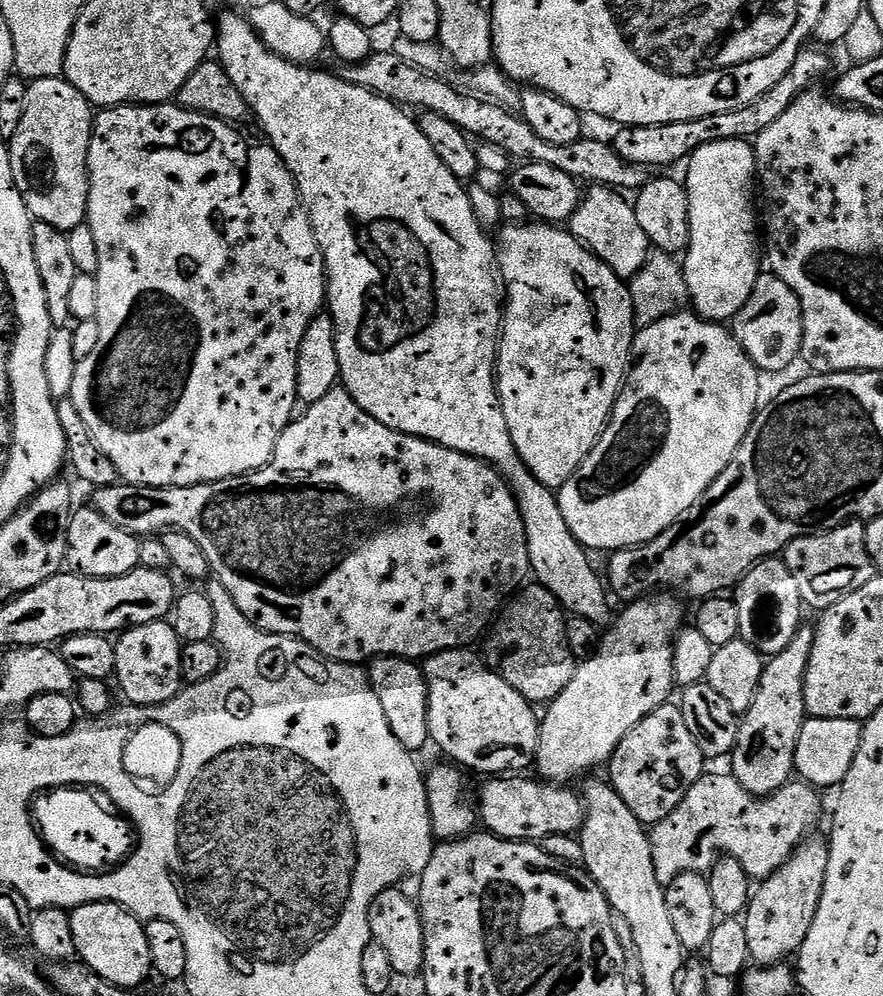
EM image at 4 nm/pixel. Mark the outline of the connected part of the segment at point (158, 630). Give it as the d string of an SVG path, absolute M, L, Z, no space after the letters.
M167 619L155 620L137 628L119 633L116 645L114 680L120 683L120 692L127 703L142 708L170 702L185 687L182 678L182 641L176 637Z

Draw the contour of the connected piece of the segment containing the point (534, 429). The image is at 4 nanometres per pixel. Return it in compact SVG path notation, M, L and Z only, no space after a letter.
M543 222L505 223L499 229L498 235L500 237L495 237L494 247L502 288L506 293L506 315L500 337L500 354L496 357L496 389L500 395L502 414L506 414L506 426L510 430L514 450L518 450L522 462L530 470L530 474L538 478L538 482L553 490L559 490L571 476L576 475L578 466L582 466L590 450L594 450L598 438L604 433L608 419L612 417L620 390L626 383L630 371L630 357L633 355L632 343L635 342L638 331L632 294L629 285L616 276L614 270L610 270L610 266L606 266L591 250L584 247L571 231L563 227Z

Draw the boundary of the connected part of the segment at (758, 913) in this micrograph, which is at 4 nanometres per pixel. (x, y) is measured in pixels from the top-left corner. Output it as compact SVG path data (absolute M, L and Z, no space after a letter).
M816 835L805 838L779 870L755 885L748 907L742 913L753 965L785 963L799 953L802 942L806 942L806 934L810 934L810 926L818 914L822 886L826 886L826 866L830 862L827 839Z

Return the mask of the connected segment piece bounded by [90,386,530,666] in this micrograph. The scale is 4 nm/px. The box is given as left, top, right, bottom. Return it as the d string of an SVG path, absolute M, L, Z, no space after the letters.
M342 386L332 388L330 394L309 404L306 415L289 424L278 438L272 461L256 472L185 488L147 488L141 484L117 482L105 488L97 488L91 494L91 507L110 518L114 526L122 526L122 530L133 532L137 538L148 538L169 530L190 534L190 538L202 546L202 554L206 554L211 575L222 586L226 586L230 598L234 598L238 610L242 610L251 624L264 632L273 632L276 636L294 636L297 640L305 640L315 652L339 664L360 666L382 656L400 656L403 660L420 662L440 652L449 652L455 648L467 649L493 627L498 613L530 576L526 530L522 526L516 495L512 493L507 480L491 464L475 460L473 456L443 448L440 444L417 436L407 436L398 430L390 430L390 426L382 426L382 422L366 414L366 410L362 410L362 406L358 406L358 402L354 402L354 398L350 398Z

